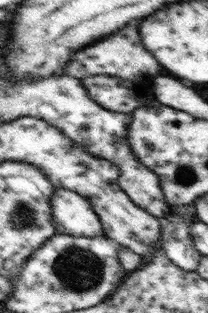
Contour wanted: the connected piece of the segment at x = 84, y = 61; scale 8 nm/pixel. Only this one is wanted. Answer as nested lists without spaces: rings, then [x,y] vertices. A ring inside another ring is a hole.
[[[142,19],[132,21],[132,25],[126,25],[122,29],[122,33],[116,31],[116,33],[104,37],[102,41],[88,45],[88,49],[76,51],[72,55],[72,59],[68,61],[68,65],[64,67],[64,75],[76,77],[76,79],[86,79],[92,75],[112,75],[112,77],[128,79],[128,81],[140,81],[148,75],[160,75],[160,71],[162,71],[160,63],[156,61],[156,57],[152,57],[152,53],[144,51],[144,45],[140,43],[140,33],[138,33],[140,25],[142,25]],[[120,37],[124,37],[124,43]],[[120,45],[122,45],[122,49],[120,49]],[[134,45],[140,45],[140,47],[134,47]]]

